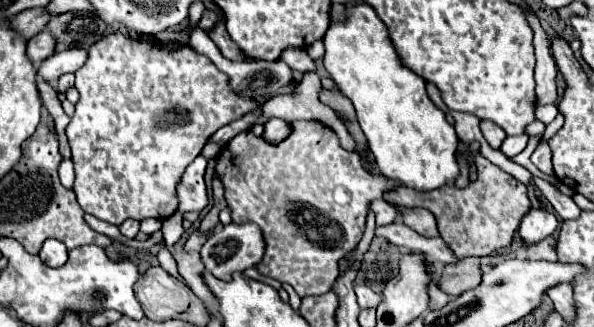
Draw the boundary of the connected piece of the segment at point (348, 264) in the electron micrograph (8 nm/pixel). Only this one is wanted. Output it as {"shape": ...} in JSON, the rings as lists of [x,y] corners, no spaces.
{"shape":[[[368,212],[365,234],[363,234],[359,246],[357,246],[353,252],[349,252],[343,260],[339,260],[339,276],[343,276],[347,270],[353,270],[353,268],[359,270],[359,268],[361,268],[363,256],[365,256],[365,252],[369,250],[369,244],[371,244],[371,240],[373,240],[373,230],[375,230],[376,227],[375,214]]]}

